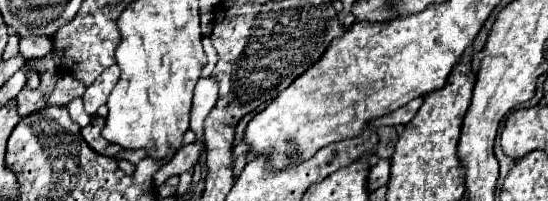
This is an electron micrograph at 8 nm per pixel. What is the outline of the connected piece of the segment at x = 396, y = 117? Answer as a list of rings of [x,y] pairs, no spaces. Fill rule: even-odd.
[[[424,96],[414,98],[414,100],[408,102],[406,106],[394,110],[392,114],[386,114],[386,116],[382,116],[382,118],[378,118],[378,120],[372,120],[372,124],[374,124],[374,126],[390,126],[390,124],[396,126],[396,124],[406,124],[406,122],[410,122],[410,120],[414,118],[414,114],[420,110],[422,102],[424,102]]]

